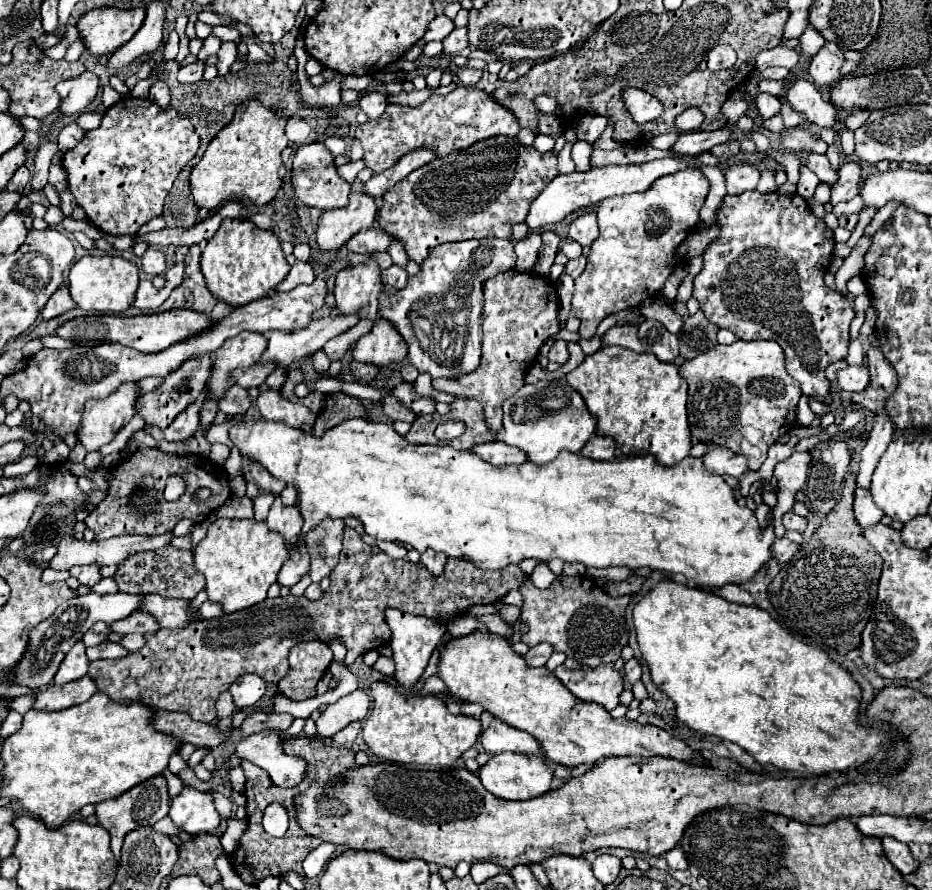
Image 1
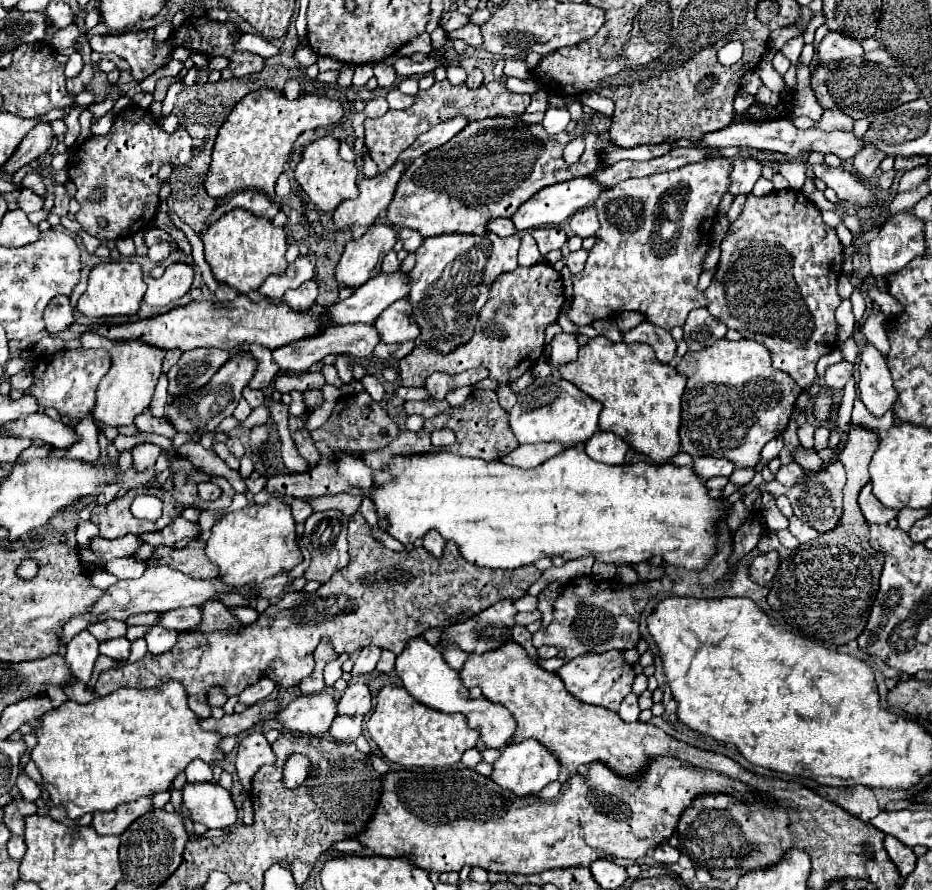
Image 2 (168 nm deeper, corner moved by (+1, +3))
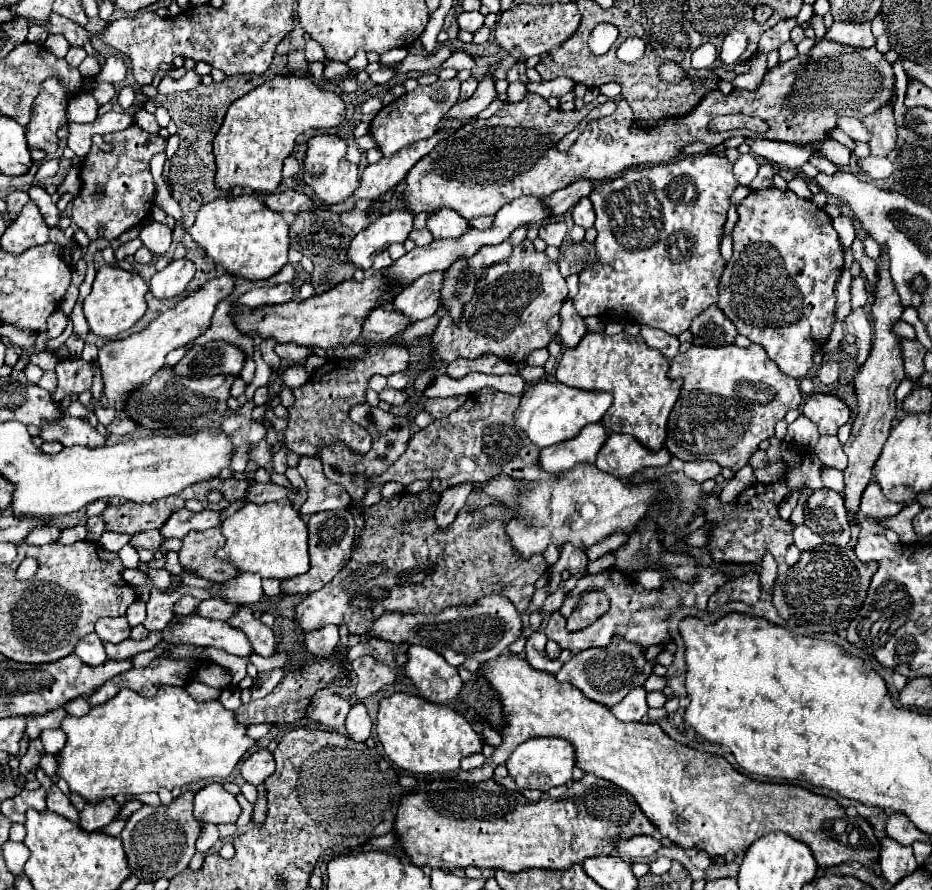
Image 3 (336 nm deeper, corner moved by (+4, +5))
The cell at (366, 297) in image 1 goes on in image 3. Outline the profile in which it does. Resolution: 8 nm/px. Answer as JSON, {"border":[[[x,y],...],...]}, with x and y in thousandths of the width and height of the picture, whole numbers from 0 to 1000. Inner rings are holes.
{"border":[[[421,236],[406,243],[397,254],[384,261],[376,274],[373,290],[384,301],[395,303],[401,294],[401,285],[410,283],[423,272],[433,272],[442,261],[444,240],[438,236]]]}

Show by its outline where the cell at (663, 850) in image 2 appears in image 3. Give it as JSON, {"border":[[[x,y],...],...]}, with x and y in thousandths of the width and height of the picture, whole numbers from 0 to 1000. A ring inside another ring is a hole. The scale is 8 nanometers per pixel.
{"border":[[[678,939],[661,948],[661,962],[700,964],[706,953],[708,953],[708,946],[704,946],[700,939]]]}

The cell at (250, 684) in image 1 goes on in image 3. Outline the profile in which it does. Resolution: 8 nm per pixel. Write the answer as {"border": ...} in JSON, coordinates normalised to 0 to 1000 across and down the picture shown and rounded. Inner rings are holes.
{"border":[[[303,751],[279,755],[277,762],[273,764],[273,771],[270,771],[270,784],[277,787],[277,784],[283,784],[285,780],[290,780],[298,771],[298,766],[303,764],[303,760],[305,760]]]}

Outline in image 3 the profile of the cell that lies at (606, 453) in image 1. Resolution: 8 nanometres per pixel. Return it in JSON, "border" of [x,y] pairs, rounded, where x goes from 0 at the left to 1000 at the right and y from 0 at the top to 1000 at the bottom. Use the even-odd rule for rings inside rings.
{"border":[[[657,488],[642,510],[639,526],[661,537],[678,537],[687,526],[715,524],[717,519],[719,508],[715,503],[700,508],[674,488]]]}

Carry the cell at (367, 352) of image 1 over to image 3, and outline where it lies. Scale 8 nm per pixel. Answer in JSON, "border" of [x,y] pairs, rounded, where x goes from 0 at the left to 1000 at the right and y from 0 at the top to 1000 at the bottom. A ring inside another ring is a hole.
{"border":[[[461,306],[436,321],[425,335],[423,346],[433,351],[442,362],[464,355],[472,346],[472,326],[476,317],[476,306]]]}

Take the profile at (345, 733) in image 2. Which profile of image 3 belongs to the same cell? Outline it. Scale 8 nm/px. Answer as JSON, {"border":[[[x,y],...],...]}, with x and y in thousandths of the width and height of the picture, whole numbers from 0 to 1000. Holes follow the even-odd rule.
{"border":[[[382,791],[373,807],[371,807],[371,825],[380,831],[380,834],[393,834],[399,825],[399,809],[391,796],[391,791]]]}

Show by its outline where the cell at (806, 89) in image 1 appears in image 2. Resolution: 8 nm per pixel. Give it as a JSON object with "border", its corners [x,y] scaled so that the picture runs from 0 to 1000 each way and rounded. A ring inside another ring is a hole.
{"border":[[[883,124],[881,133],[877,135],[879,146],[913,146],[915,144],[915,133],[911,133],[909,128],[905,128],[902,124]]]}

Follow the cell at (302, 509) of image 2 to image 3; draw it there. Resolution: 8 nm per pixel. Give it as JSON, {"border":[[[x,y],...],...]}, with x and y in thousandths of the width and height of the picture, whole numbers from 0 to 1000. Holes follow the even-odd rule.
{"border":[[[324,512],[318,526],[330,549],[330,560],[322,571],[326,580],[333,580],[345,573],[367,573],[378,566],[376,555],[365,544],[356,544],[348,535],[343,515]]]}

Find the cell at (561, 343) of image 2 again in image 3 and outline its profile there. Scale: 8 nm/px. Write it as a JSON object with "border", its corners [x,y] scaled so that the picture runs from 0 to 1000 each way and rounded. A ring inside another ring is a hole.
{"border":[[[612,335],[605,339],[605,344],[601,348],[601,360],[603,360],[603,364],[601,364],[599,375],[603,378],[603,387],[607,391],[618,391],[620,384],[624,382],[624,378],[631,373],[631,369],[629,369],[627,357],[618,355],[618,348],[614,346]]]}

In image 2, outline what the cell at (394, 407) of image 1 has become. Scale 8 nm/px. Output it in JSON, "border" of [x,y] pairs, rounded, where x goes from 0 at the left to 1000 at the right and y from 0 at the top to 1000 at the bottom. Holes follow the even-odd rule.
{"border":[[[454,449],[454,452],[435,452],[432,458],[435,458],[437,467],[450,465],[454,470],[462,470],[462,467],[480,461],[482,454],[480,454],[480,449],[473,449],[473,452],[469,452],[469,449]]]}

